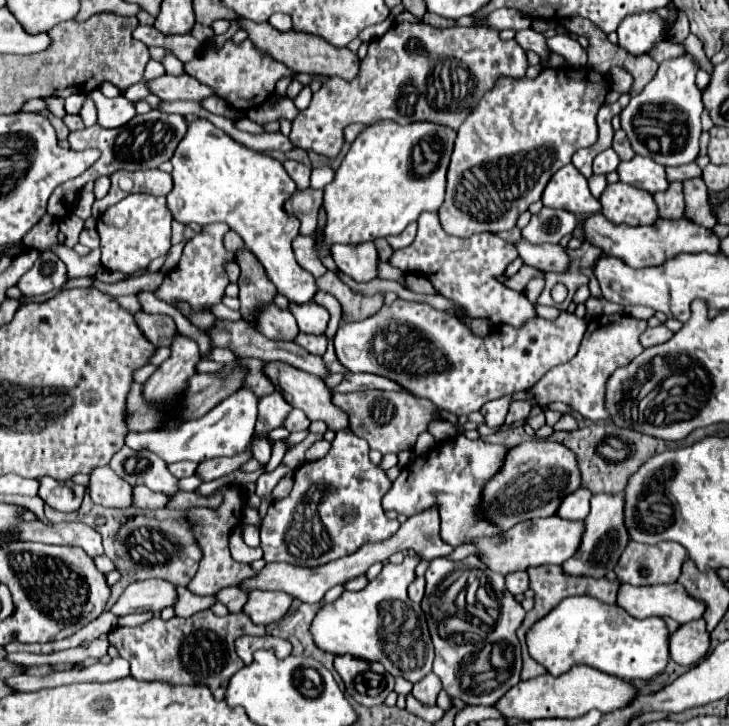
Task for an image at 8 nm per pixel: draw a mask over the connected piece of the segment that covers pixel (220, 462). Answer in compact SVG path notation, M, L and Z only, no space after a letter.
M250 448L246 450L246 454L236 454L234 458L212 458L212 460L206 460L202 464L198 464L198 470L196 470L196 476L202 478L204 482L210 482L210 480L216 480L216 478L222 478L222 476L230 476L236 468L240 468L248 458L250 458Z

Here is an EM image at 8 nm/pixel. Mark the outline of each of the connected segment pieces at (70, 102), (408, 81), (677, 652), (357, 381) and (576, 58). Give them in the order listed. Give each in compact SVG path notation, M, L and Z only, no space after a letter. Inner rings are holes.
M72 94L66 98L66 112L69 114L79 114L82 104L84 104L84 94Z
M398 22L382 38L372 40L360 72L354 80L330 78L312 96L310 106L302 110L290 132L296 148L314 150L328 158L342 148L344 126L352 122L372 124L378 120L394 120L410 124L418 120L438 122L458 130L478 98L490 90L498 76L522 78L528 68L526 52L516 40L500 40L496 30L488 28L434 28L424 22ZM436 80L436 94L430 92Z
M702 618L680 624L676 632L668 638L670 658L682 666L692 666L700 662L710 646L710 634L706 632L706 622Z
M346 374L344 382L338 384L332 392L354 392L354 390L394 390L394 392L406 392L398 382L378 376L378 374Z
M558 34L558 36L548 38L546 44L552 52L564 56L568 66L572 66L572 68L584 68L586 66L586 50L578 44L578 40Z

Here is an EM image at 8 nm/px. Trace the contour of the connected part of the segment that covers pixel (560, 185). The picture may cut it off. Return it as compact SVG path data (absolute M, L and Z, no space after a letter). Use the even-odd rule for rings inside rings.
M566 164L550 178L542 194L542 204L574 214L600 212L600 202L590 194L586 178L576 170L574 164Z

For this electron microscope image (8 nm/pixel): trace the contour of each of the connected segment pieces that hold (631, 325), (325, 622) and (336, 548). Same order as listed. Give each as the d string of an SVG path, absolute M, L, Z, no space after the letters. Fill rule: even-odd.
M612 314L612 316L598 316L594 320L588 322L588 330L582 338L580 350L578 354L568 360L566 364L560 364L556 368L552 368L550 372L546 372L542 376L542 380L532 386L530 390L522 392L522 394L512 394L506 398L498 398L498 400L490 400L480 408L480 414L486 420L486 426L490 428L498 428L504 424L504 416L508 410L508 404L514 398L520 400L528 400L528 394L534 392L534 404L542 404L548 406L550 402L564 402L568 404L572 410L576 410L578 414L582 414L588 420L608 420L608 414L604 410L604 384L606 378L618 368L628 364L634 356L638 356L644 348L638 342L638 336L642 334L642 330L646 330L646 322L644 320L636 320L632 316L626 314Z
M408 554L402 564L384 564L382 572L364 590L344 592L334 604L324 604L310 630L316 646L332 654L352 654L366 662L380 662L392 676L402 676L412 684L430 674L434 646L420 606L406 596L408 584L416 578L414 570L420 558L420 554Z
M342 430L336 432L336 438L332 440L332 448L324 458L296 468L294 488L290 496L284 500L274 500L270 504L268 514L264 516L260 528L260 548L264 550L266 562L288 562L294 566L322 566L326 562L354 554L360 546L368 542L388 540L392 534L398 532L400 522L388 520L380 504L382 496L390 490L392 482L386 478L384 470L372 464L368 452L370 448L366 440L358 438L350 430Z

